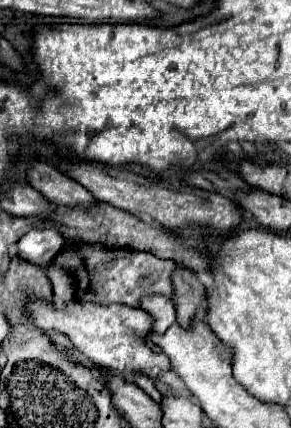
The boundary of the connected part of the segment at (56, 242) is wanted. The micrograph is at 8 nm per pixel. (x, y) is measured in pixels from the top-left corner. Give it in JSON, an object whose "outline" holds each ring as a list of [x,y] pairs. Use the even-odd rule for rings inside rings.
{"outline":[[[49,227],[49,229],[31,229],[27,235],[21,237],[17,243],[17,251],[21,259],[35,263],[35,265],[47,265],[65,245],[65,237],[61,231]]]}

